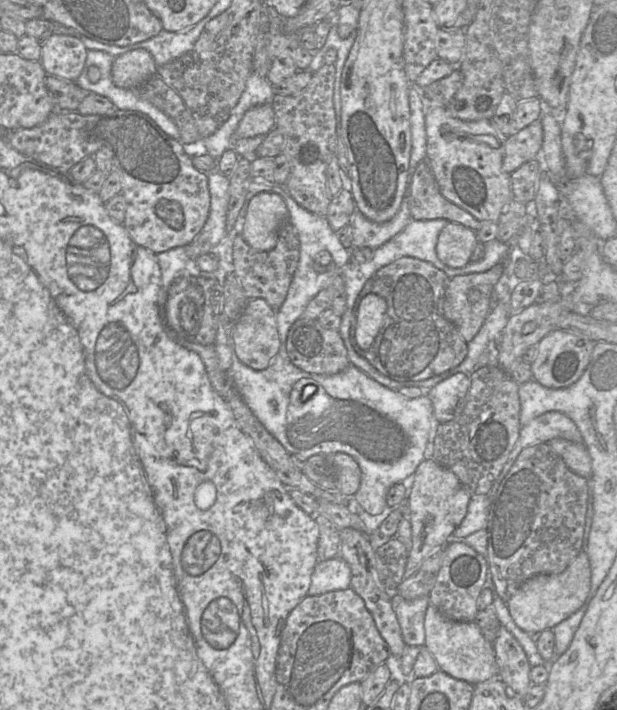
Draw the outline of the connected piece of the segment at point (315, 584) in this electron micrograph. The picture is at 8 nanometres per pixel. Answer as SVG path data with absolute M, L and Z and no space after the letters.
M340 557L318 562L311 578L308 596L346 590L351 586L351 570Z

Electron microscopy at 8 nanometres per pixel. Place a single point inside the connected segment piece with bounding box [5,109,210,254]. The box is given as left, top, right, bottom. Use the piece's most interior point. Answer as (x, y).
(152, 166)

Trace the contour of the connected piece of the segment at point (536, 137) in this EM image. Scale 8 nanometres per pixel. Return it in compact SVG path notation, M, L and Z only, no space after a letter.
M537 119L503 140L503 170L511 174L523 163L538 158L543 142L543 127Z

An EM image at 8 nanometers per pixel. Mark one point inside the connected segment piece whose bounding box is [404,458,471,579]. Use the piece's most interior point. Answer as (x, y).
(437, 502)

